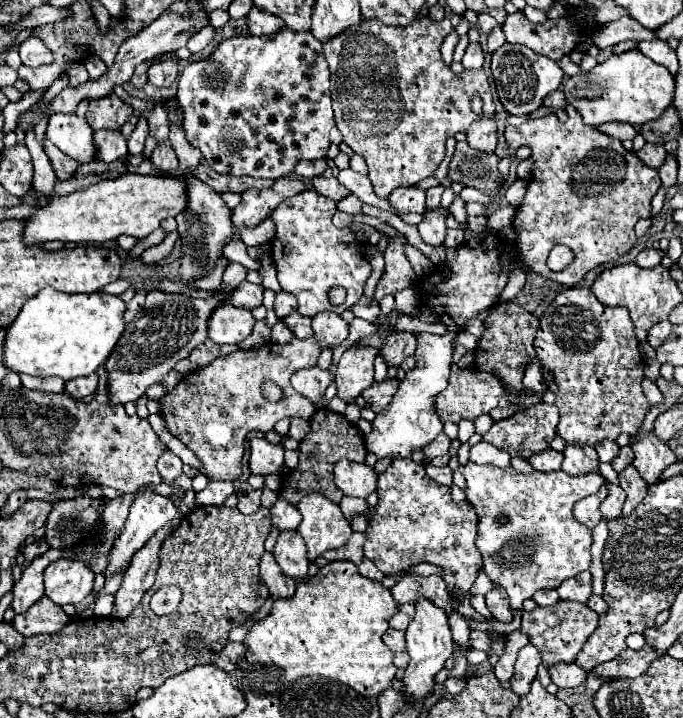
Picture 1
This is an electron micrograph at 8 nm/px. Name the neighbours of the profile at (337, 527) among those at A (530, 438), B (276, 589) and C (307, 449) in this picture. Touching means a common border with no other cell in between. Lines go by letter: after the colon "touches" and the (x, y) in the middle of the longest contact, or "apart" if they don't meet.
A: apart
B: apart
C: touches (322, 495)

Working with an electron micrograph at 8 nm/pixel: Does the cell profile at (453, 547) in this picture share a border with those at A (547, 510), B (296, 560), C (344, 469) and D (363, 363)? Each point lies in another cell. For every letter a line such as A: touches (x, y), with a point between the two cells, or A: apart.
A: touches (477, 531)
B: apart
C: touches (376, 482)
D: apart

